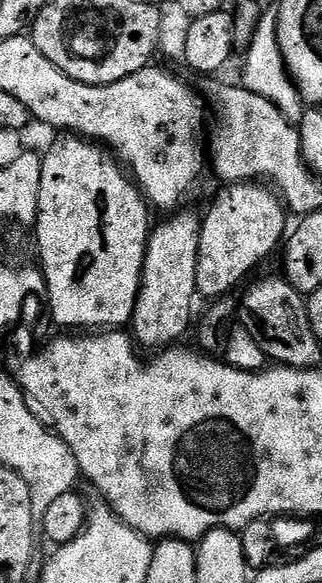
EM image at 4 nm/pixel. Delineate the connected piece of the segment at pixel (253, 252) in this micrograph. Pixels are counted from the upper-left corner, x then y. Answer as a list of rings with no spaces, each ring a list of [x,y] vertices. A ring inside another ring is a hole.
[[[252,181],[232,183],[222,189],[224,191],[212,201],[207,216],[202,216],[199,229],[195,290],[200,296],[208,295],[211,301],[230,296],[227,294],[262,259],[274,253],[275,246],[277,251],[284,242],[289,220],[288,212],[270,186]]]

